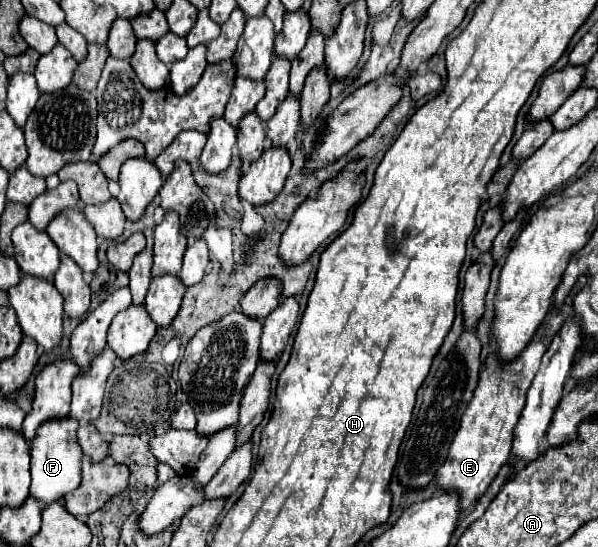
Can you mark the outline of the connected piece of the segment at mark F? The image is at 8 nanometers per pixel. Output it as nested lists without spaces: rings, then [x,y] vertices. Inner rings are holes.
[[[64,417],[60,421],[46,421],[46,425],[38,427],[38,433],[32,441],[32,485],[30,495],[42,501],[42,505],[50,505],[62,499],[66,493],[74,491],[80,485],[80,461],[82,449],[76,441],[78,421],[74,417]]]

